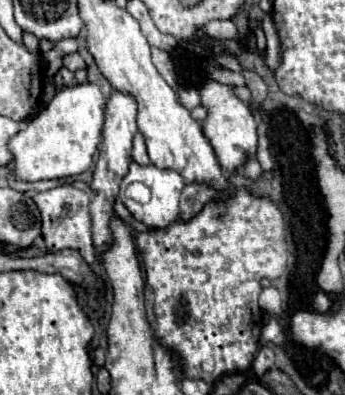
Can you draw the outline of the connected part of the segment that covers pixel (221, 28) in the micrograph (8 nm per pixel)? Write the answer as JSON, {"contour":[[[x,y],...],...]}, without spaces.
{"contour":[[[211,20],[209,24],[203,26],[203,30],[219,40],[231,40],[237,36],[237,28],[231,20]]]}

